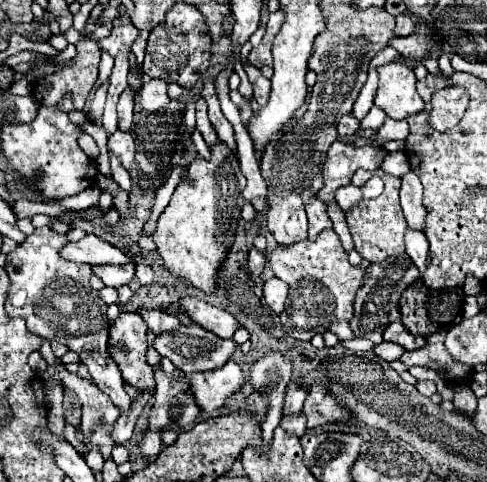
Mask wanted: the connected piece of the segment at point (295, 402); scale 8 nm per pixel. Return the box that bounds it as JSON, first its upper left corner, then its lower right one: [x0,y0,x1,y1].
[282,385,306,417]

